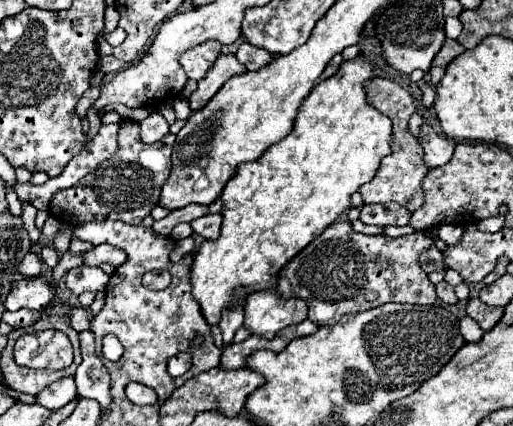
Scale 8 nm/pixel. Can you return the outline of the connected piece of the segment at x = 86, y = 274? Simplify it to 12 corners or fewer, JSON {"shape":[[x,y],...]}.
{"shape":[[82,265],[66,273],[76,295],[102,291],[110,277],[100,267]]}

